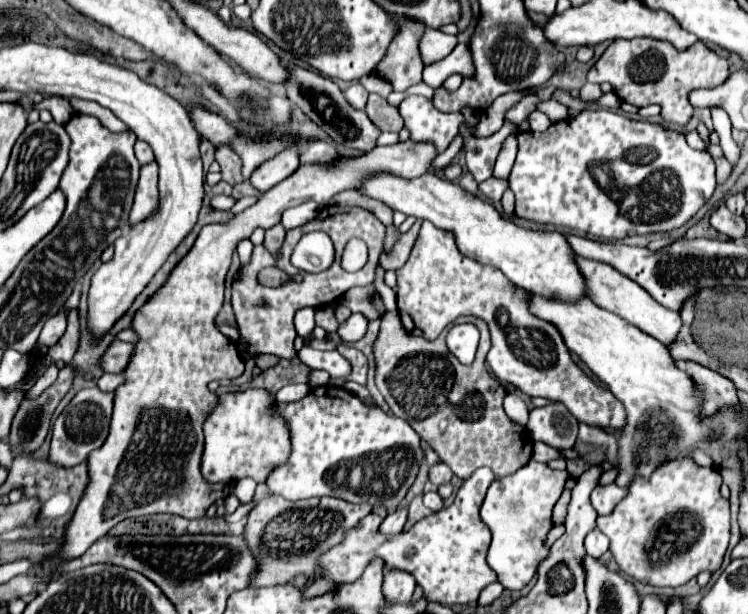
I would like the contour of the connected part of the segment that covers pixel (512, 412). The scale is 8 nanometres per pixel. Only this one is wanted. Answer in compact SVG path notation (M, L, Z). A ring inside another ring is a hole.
M508 394L506 396L506 400L504 400L504 410L506 410L506 414L508 414L508 418L510 420L514 420L514 422L518 422L520 426L526 426L526 422L528 422L528 406L526 406L526 402L520 398L520 396L516 396L516 394Z

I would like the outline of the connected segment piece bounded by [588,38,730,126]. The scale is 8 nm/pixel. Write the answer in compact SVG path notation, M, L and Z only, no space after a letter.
M652 38L614 40L602 58L590 68L588 82L610 82L620 100L632 106L662 106L662 120L674 124L688 124L694 116L694 108L688 102L688 94L698 88L716 88L728 80L728 62L706 48L704 42L692 44L688 50L676 50L670 42Z

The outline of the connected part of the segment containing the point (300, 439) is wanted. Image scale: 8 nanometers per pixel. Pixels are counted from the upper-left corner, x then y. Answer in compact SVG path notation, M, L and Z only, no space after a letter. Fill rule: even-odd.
M316 386L306 398L292 404L278 404L280 414L288 418L292 430L292 454L284 466L278 466L268 476L268 488L272 494L282 494L286 500L304 500L312 496L332 496L352 504L368 502L370 506L384 506L392 514L404 500L408 488L418 476L420 462L424 460L426 442L412 430L402 418L386 414L374 402L362 402L356 394L342 386Z

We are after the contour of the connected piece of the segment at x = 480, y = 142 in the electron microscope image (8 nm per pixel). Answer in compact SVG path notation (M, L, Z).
M506 120L504 126L488 138L474 138L474 136L470 136L470 132L464 132L466 166L476 182L484 182L492 176L492 166L502 148L502 142L506 140L508 134L512 134L516 130L518 130L518 124Z

